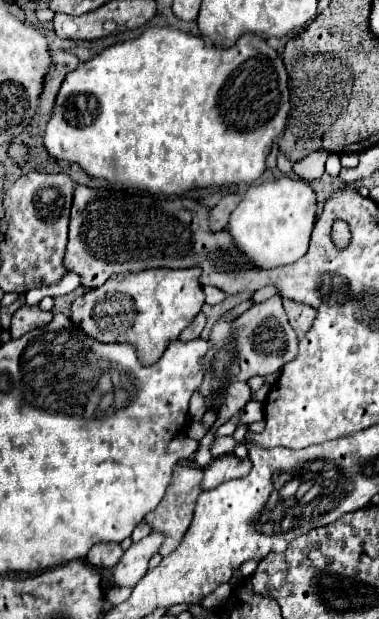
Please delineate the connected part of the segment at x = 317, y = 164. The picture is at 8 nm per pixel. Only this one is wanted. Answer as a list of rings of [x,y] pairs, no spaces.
[[[324,150],[312,152],[312,154],[306,156],[304,160],[292,164],[294,174],[300,176],[302,180],[308,180],[308,182],[310,182],[310,180],[318,180],[318,178],[324,174],[324,162],[326,162],[328,156],[330,156],[330,152],[324,152]]]

